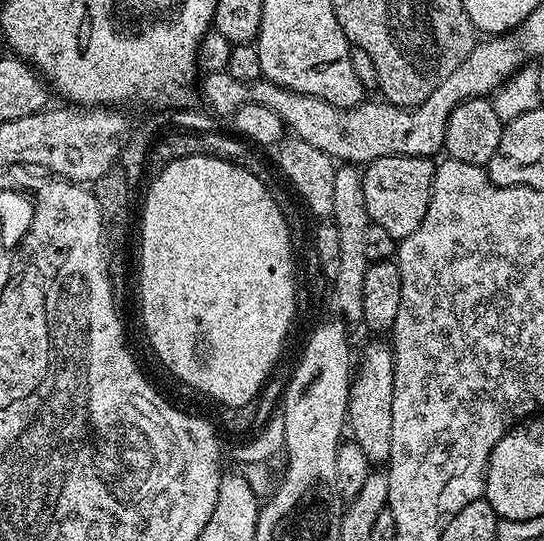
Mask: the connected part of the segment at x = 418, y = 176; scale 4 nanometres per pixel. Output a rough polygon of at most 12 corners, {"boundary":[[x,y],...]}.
{"boundary":[[381,156],[362,171],[365,208],[396,240],[429,208],[436,163]]}

